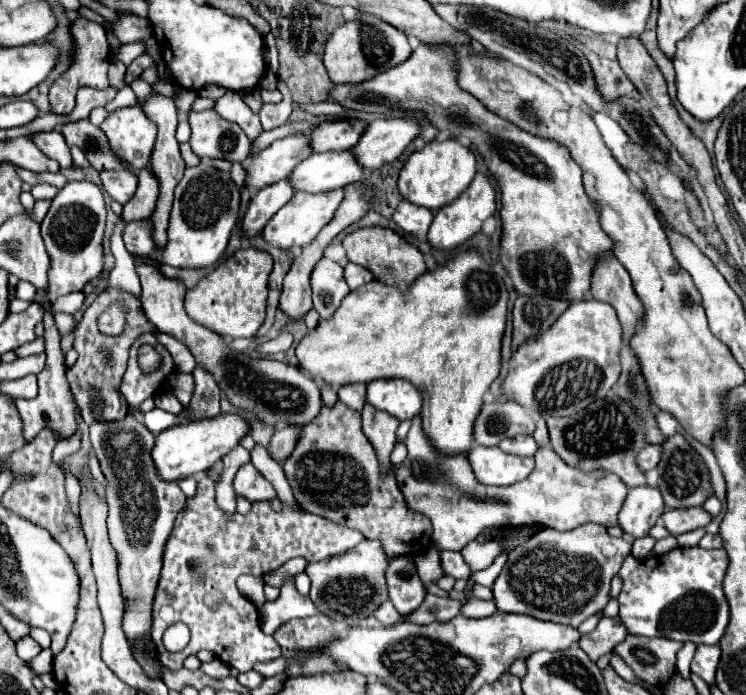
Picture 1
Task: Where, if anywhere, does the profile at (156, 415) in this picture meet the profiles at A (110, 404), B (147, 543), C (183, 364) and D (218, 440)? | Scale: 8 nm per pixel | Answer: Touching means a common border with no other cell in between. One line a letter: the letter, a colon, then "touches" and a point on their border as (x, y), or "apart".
A: apart
B: touches (146, 426)
C: apart
D: touches (170, 427)

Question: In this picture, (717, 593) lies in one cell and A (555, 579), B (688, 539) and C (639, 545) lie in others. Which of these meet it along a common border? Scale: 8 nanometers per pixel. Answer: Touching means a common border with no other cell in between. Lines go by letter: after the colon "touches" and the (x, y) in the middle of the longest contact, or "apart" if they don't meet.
A: touches (621, 562)
B: touches (687, 546)
C: touches (637, 557)

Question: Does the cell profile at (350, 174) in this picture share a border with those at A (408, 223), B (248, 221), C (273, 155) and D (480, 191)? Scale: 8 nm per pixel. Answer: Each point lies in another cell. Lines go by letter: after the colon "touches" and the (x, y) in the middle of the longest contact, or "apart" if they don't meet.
A: apart
B: touches (290, 184)
C: touches (298, 163)
D: apart

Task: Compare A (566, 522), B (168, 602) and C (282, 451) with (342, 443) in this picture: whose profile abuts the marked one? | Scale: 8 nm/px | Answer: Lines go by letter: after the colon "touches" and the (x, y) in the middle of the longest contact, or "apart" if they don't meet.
A: touches (411, 508)
B: touches (333, 521)
C: touches (294, 444)

